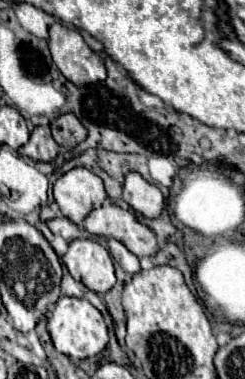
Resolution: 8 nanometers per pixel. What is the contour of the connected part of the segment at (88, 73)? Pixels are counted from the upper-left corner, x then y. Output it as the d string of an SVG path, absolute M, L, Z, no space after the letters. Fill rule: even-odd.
M63 23L49 27L49 49L57 69L77 87L103 83L107 77L105 65L89 49L81 33Z

